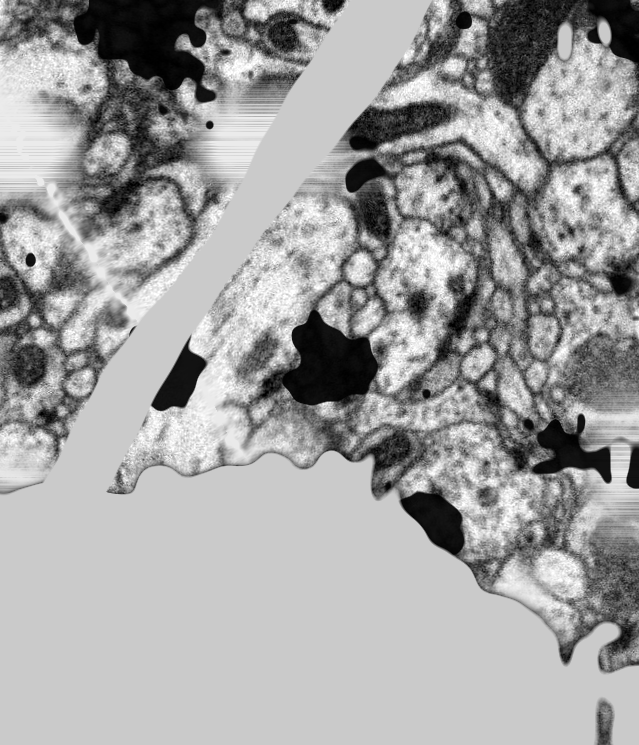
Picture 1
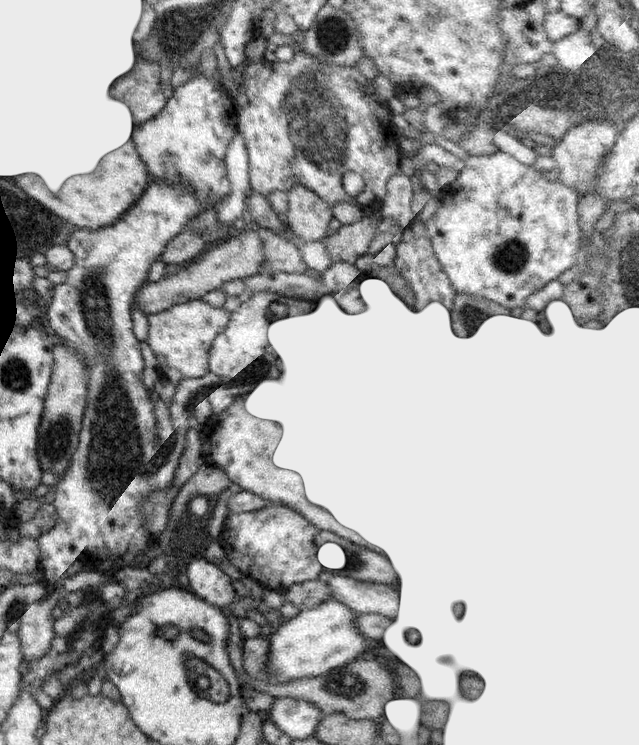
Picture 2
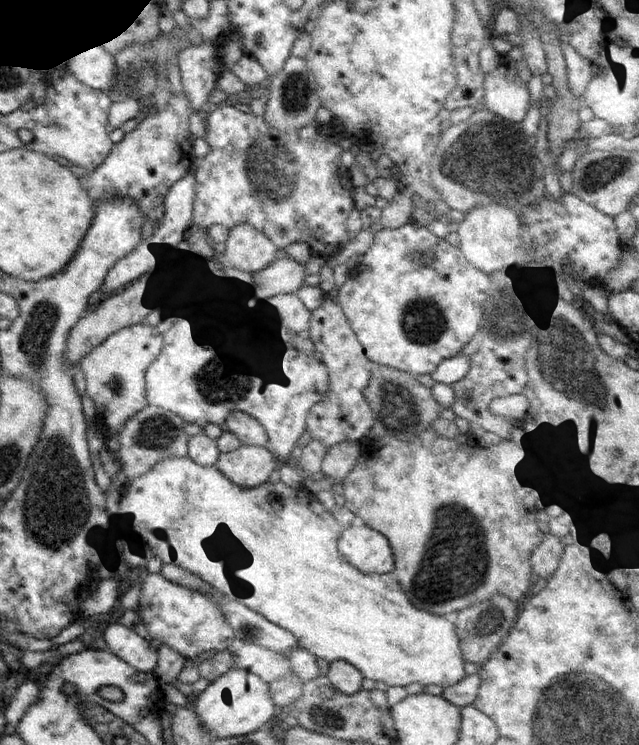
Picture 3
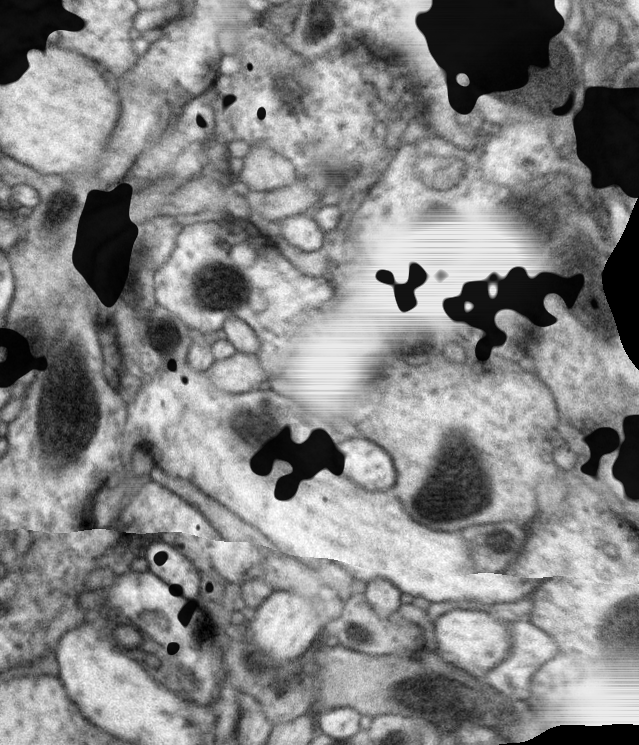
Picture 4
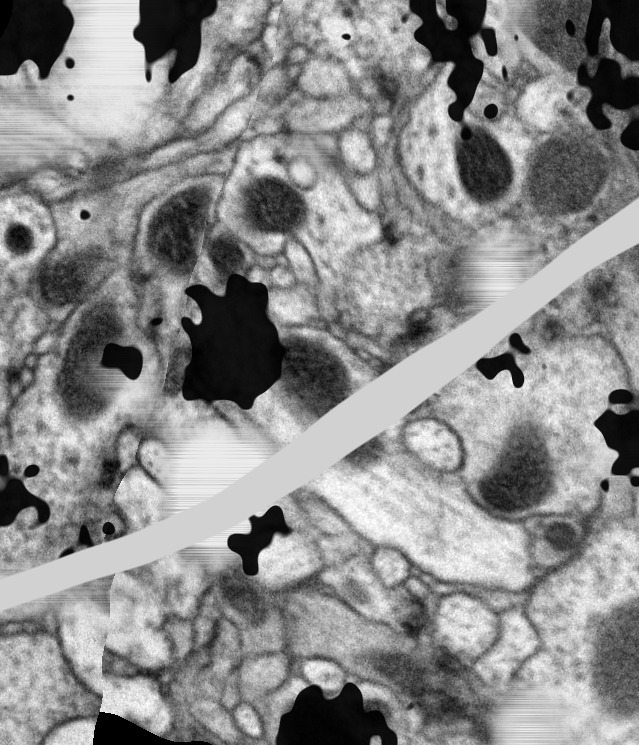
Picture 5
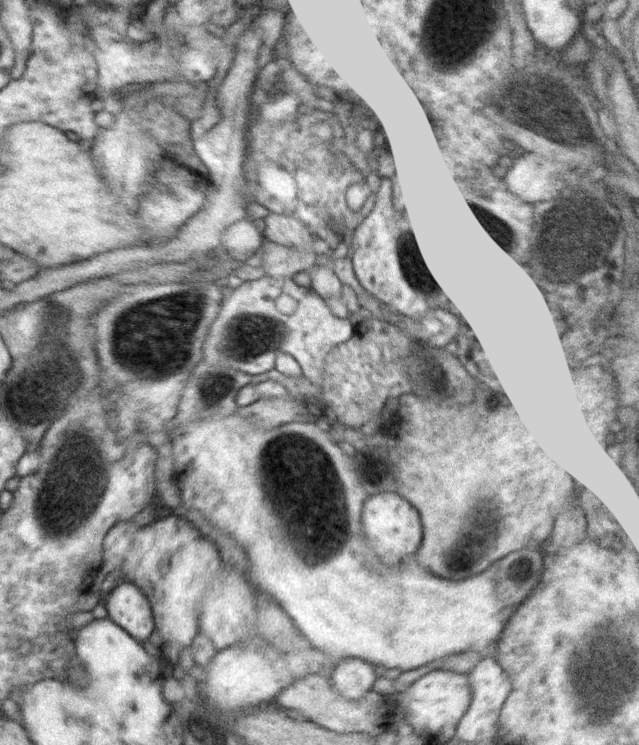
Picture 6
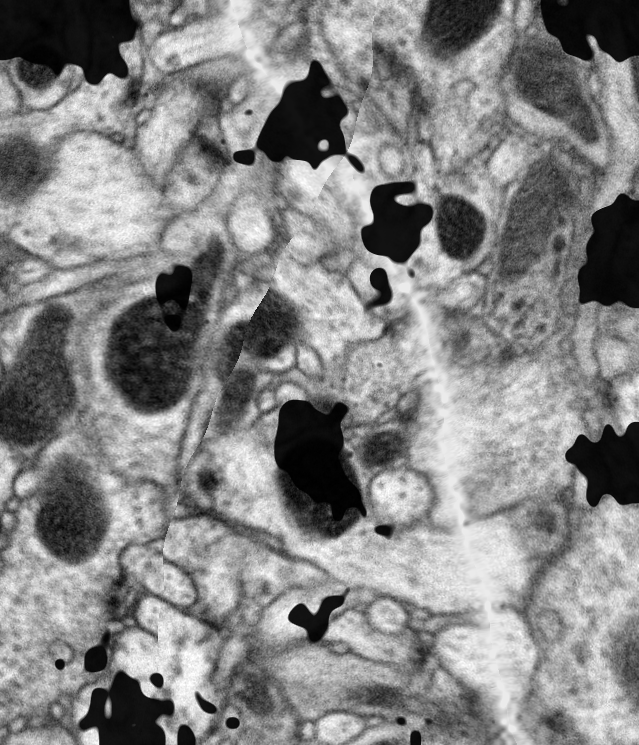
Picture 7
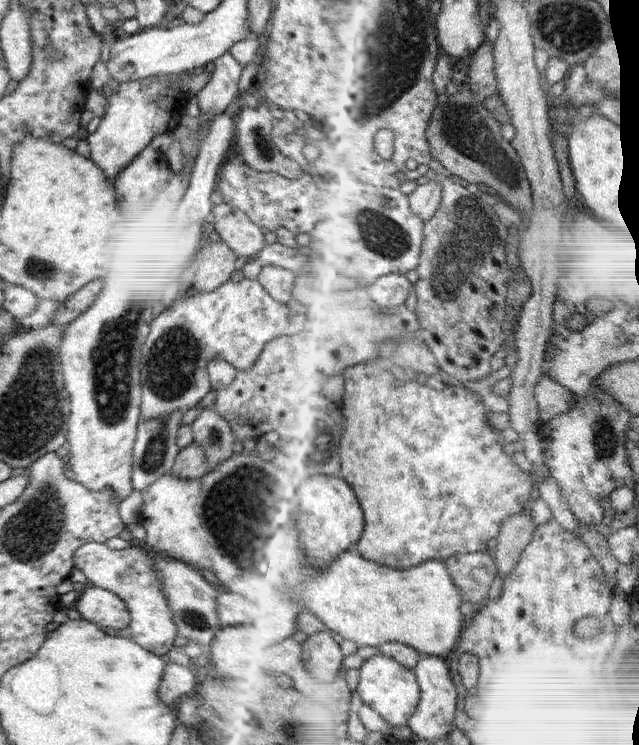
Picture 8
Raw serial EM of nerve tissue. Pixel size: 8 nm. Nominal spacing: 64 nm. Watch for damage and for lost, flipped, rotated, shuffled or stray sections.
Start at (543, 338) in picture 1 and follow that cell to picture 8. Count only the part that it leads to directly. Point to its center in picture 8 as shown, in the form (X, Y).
(245, 238)

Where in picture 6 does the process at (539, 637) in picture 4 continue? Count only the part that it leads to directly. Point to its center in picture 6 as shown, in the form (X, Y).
(481, 721)

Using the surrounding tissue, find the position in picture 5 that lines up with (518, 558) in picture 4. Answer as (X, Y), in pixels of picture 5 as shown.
(571, 554)

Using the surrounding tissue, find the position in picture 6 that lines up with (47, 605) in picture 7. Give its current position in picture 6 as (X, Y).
(18, 595)

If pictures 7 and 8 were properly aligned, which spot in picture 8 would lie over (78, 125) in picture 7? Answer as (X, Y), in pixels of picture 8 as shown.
(26, 126)

